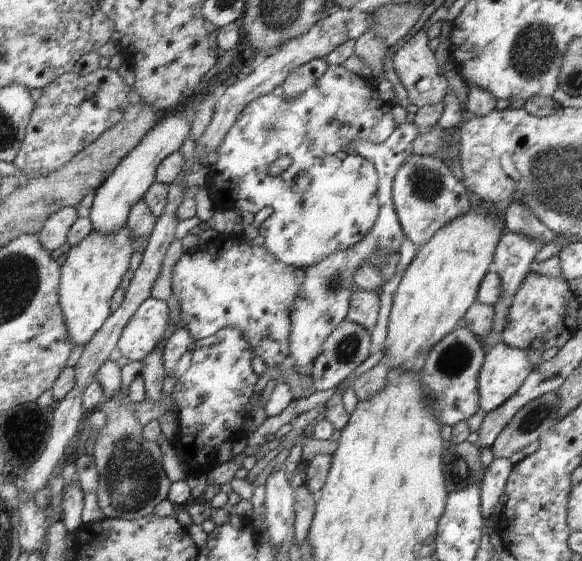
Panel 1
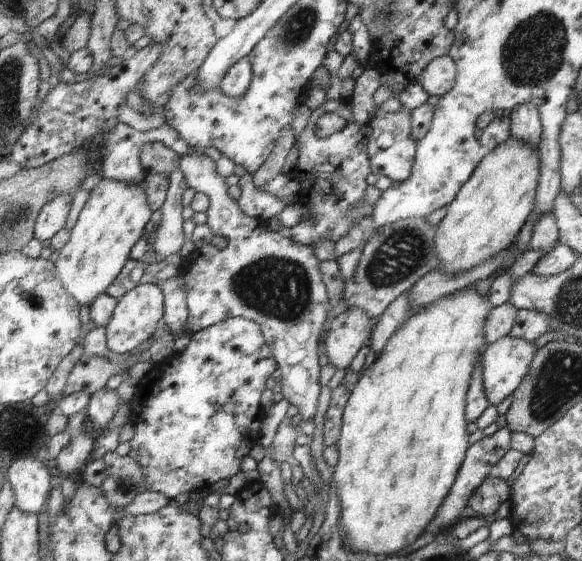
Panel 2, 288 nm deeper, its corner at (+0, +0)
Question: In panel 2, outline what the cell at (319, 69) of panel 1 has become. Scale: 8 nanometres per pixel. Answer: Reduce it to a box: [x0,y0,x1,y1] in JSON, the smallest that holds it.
[253,126,297,190]

